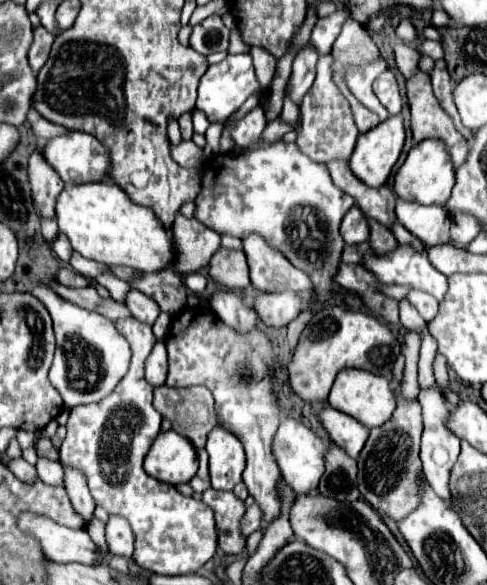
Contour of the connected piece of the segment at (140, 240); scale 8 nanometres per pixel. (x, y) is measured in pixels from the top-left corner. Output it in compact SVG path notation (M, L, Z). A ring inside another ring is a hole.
M94 181L66 185L56 201L56 219L58 229L86 259L114 267L132 267L138 271L160 271L172 263L174 249L170 233L164 231L150 209L132 203L130 197L114 183Z

